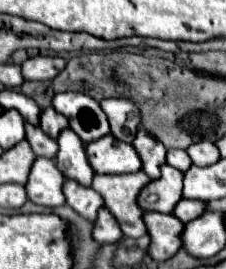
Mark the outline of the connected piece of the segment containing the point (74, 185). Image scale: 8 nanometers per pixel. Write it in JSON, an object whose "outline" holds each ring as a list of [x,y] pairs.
{"outline":[[[67,179],[63,185],[63,193],[67,197],[67,203],[85,219],[95,221],[97,209],[103,207],[103,197],[93,187],[83,187],[73,179]]]}

